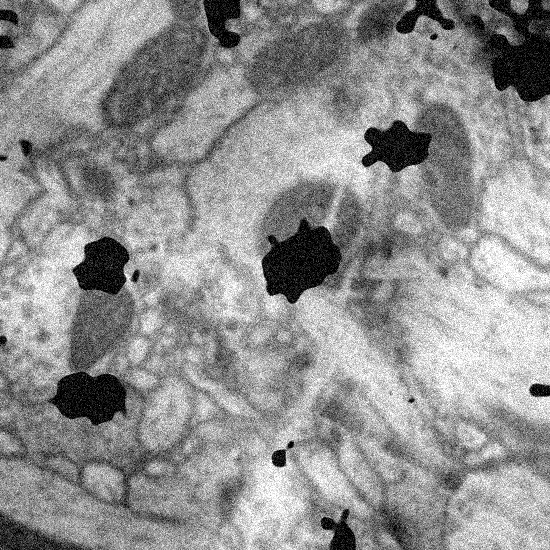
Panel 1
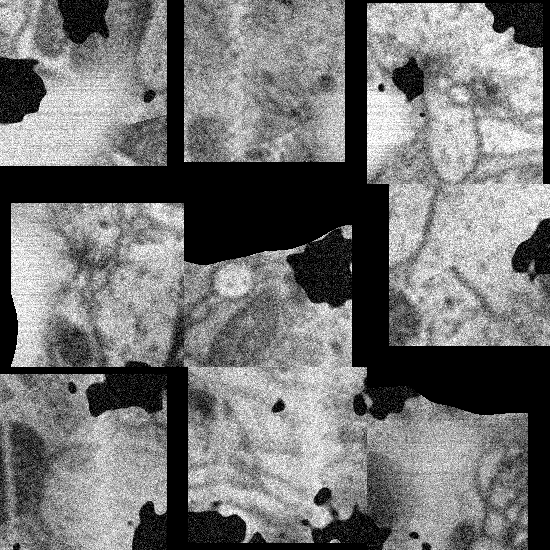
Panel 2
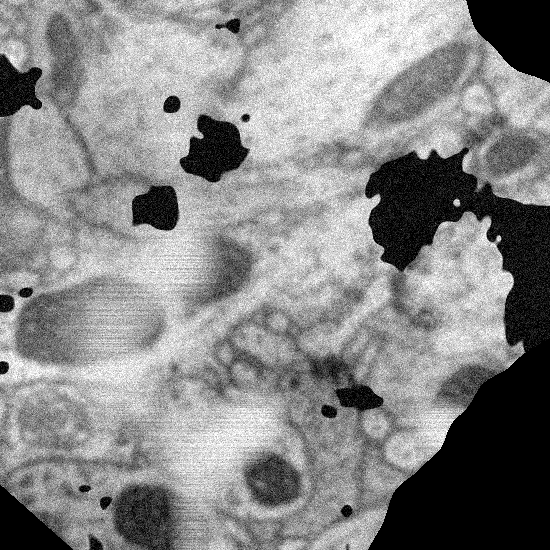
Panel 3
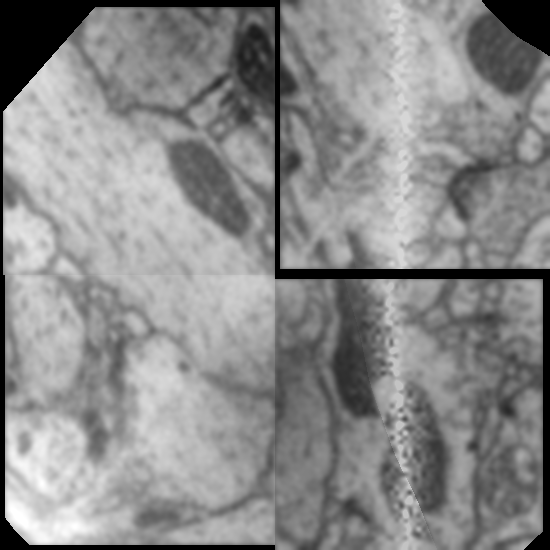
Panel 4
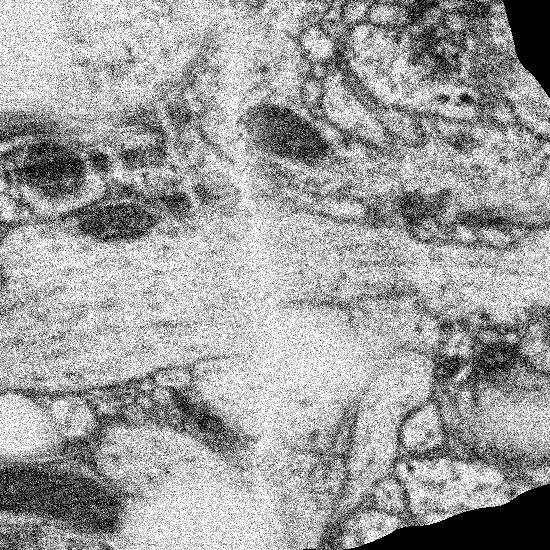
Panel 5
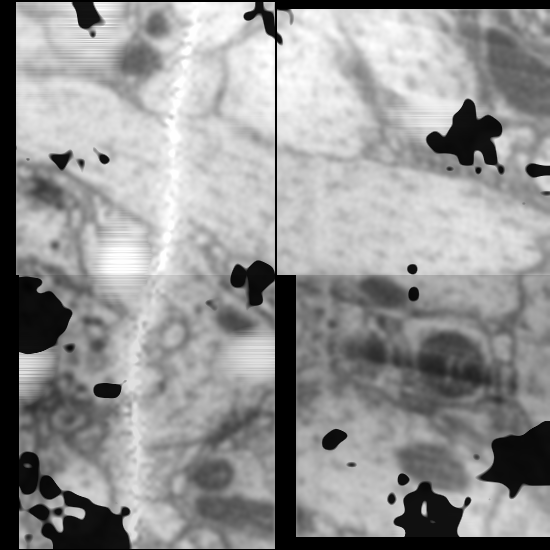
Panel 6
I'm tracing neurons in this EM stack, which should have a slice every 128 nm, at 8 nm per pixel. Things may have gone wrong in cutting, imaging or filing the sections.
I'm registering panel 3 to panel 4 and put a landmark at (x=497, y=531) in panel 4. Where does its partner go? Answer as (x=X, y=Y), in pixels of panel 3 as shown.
(x=3, y=409)

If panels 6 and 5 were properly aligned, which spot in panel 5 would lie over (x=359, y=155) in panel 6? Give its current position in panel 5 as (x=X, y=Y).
(x=200, y=365)

